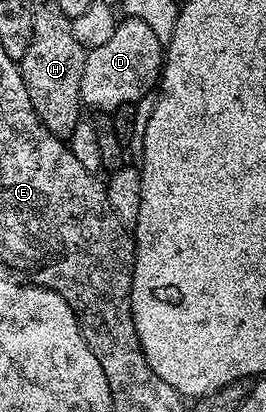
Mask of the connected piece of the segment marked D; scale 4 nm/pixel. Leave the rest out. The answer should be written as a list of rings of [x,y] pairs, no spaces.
[[[129,16],[123,17],[121,21],[118,23],[118,27],[116,28],[116,32],[112,32],[112,36],[110,39],[106,41],[104,44],[100,44],[100,48],[96,48],[95,50],[89,51],[86,56],[86,63],[84,64],[84,76],[80,82],[80,90],[82,96],[82,104],[83,107],[90,108],[90,106],[95,106],[95,111],[98,112],[114,112],[114,109],[117,106],[122,106],[125,102],[138,102],[142,97],[145,96],[146,93],[149,92],[150,89],[157,87],[159,85],[161,76],[162,76],[162,63],[164,61],[164,42],[163,39],[158,38],[156,36],[156,32],[152,32],[152,28],[148,28],[148,24],[144,24],[144,20],[140,20],[139,18],[131,18]]]

